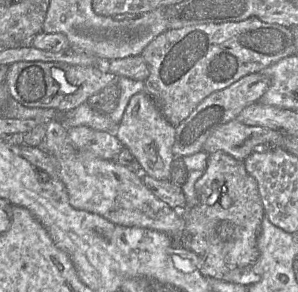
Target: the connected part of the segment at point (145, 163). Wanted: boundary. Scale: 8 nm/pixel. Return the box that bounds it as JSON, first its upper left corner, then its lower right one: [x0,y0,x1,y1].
[114,91,175,180]

